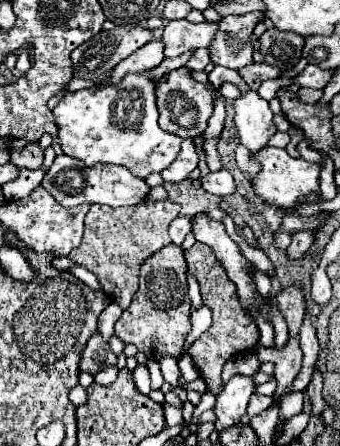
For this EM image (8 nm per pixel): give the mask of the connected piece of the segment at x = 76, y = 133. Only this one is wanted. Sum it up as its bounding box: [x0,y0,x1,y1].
[52,50,194,179]

